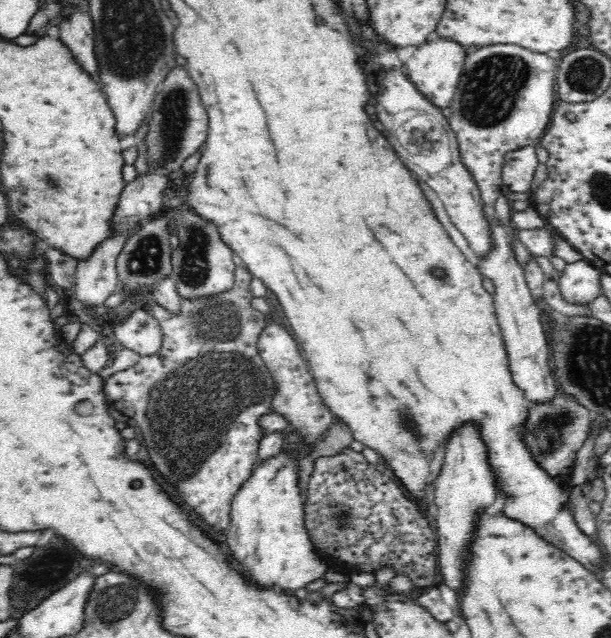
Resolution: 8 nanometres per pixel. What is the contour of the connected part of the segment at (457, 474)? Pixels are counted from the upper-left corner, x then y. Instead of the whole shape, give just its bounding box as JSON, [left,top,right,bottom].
[432,422,500,598]

